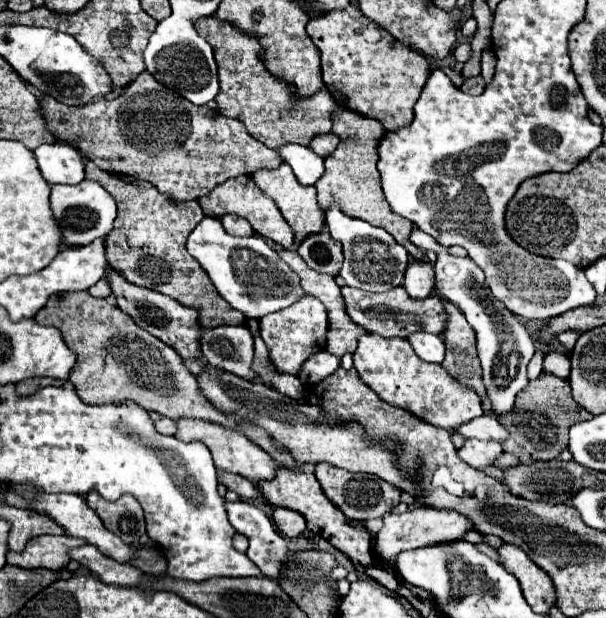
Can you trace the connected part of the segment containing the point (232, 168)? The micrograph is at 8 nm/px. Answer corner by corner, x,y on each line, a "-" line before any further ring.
144,70
120,96
86,106
66,106
52,96
40,100
40,114
56,140
78,148
100,170
152,182
176,202
196,200
216,184
254,170
278,168
284,158
252,138
242,122
222,116
208,106
196,106
168,90

